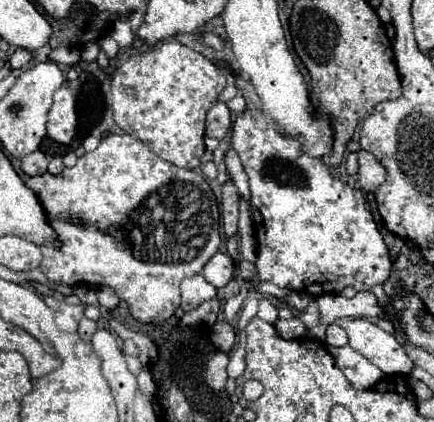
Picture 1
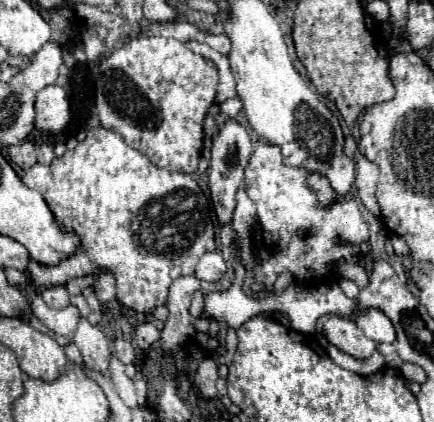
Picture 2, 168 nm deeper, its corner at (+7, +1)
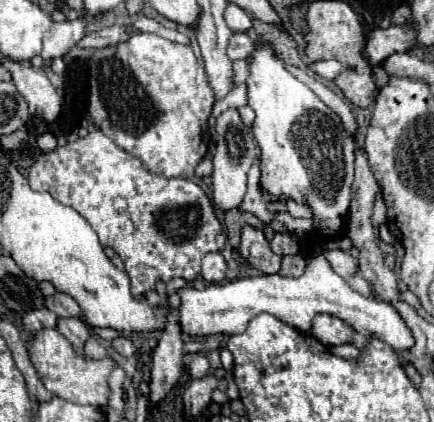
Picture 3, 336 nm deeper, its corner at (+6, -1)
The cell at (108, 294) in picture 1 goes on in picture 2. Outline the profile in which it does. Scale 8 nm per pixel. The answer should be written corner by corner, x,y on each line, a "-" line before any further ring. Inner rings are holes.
104,272
96,282
96,298
100,302
114,302
116,300
116,282
114,282
114,274
110,272

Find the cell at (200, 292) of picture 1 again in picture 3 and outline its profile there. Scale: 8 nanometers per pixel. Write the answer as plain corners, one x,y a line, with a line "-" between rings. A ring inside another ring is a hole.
173,278
167,282
167,302
169,316
167,324
161,332
159,344
153,350
153,366
151,366
151,402
159,402
165,394
177,384
183,368
183,332
179,326
179,290
187,288
189,282
183,278

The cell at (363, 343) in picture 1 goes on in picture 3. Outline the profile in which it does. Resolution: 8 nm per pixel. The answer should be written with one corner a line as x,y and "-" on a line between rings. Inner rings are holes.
319,314
313,320
311,334
321,340
325,346
339,346
339,344
349,344
353,338
353,328
345,324
343,320
329,316
329,314

